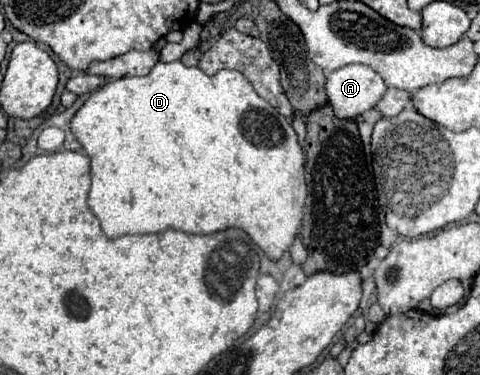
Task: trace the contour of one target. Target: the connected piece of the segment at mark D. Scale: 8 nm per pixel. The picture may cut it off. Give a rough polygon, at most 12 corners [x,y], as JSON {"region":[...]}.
{"region":[[157,62],[71,120],[109,238],[301,234],[305,152],[237,70]]}

